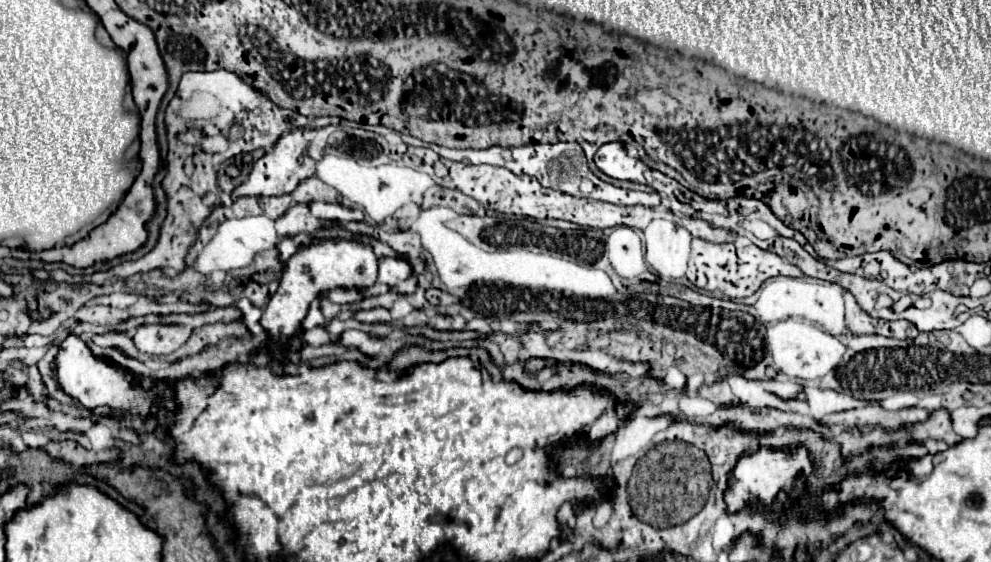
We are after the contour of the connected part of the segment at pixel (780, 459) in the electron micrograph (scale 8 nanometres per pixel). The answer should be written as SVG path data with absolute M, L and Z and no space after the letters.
M760 448L758 452L744 454L738 460L736 470L731 473L732 479L728 482L724 500L730 512L738 512L744 508L744 504L754 504L754 502L770 506L780 490L784 490L792 498L798 498L804 492L804 482L800 482L798 478L810 472L812 472L812 464L810 464L810 456L806 448L798 448L790 454L782 450L772 450L772 448Z

